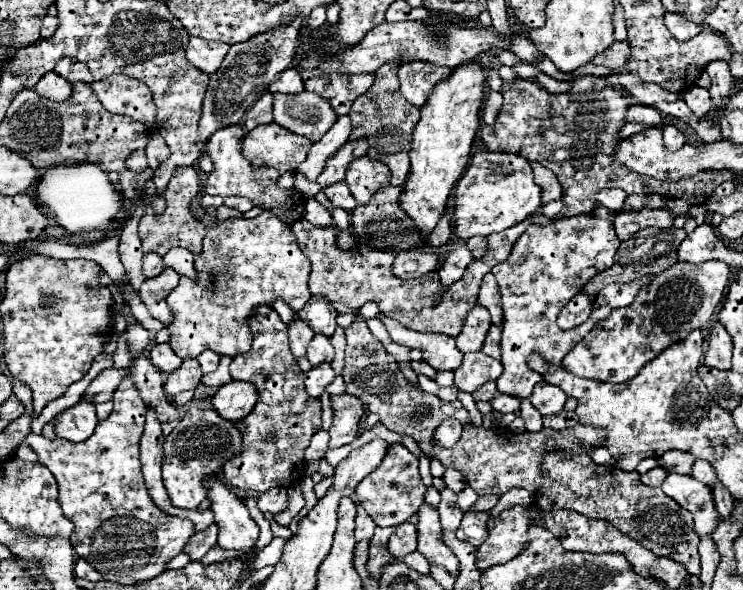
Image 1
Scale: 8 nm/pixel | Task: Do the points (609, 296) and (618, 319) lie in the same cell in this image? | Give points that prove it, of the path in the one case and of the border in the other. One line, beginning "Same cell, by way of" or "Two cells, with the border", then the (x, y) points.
Two cells, with the border (561, 365), (561, 360), (593, 329), (597, 322), (607, 318), (617, 308), (630, 306), (635, 301), (637, 294), (646, 285), (650, 284), (653, 275)

